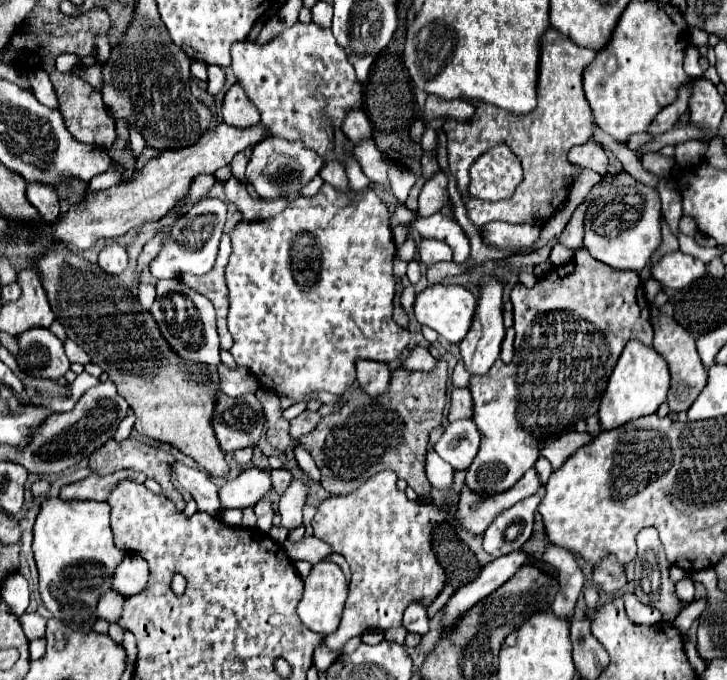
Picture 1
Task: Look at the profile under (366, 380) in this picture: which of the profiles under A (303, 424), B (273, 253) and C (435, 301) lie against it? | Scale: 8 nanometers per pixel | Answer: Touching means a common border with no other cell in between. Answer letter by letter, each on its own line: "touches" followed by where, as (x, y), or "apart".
A: apart
B: touches (363, 359)
C: apart

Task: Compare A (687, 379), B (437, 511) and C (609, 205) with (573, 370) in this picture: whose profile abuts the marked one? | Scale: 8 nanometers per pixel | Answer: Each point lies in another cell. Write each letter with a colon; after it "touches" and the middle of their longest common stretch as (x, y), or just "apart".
A: touches (653, 331)
B: touches (498, 492)
C: touches (605, 263)

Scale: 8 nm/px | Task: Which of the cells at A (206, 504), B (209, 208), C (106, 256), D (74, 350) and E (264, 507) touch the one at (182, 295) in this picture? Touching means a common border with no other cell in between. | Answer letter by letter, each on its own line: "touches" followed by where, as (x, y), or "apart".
A: apart
B: touches (169, 279)
C: apart
D: apart
E: apart

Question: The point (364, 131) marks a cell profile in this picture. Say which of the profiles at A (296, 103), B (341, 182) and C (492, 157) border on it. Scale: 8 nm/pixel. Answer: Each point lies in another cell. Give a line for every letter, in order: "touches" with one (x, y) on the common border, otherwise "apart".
A: touches (344, 119)
B: apart
C: apart

